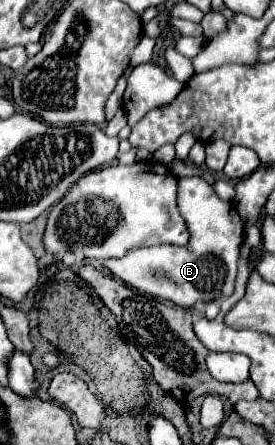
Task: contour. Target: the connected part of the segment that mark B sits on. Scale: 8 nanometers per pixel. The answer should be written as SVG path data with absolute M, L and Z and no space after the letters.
M186 176L178 178L178 210L190 232L190 242L186 246L162 244L142 248L122 258L108 258L102 266L128 286L156 298L172 300L182 308L232 296L240 244L244 240L244 222L234 204L220 200L214 188L200 176Z

